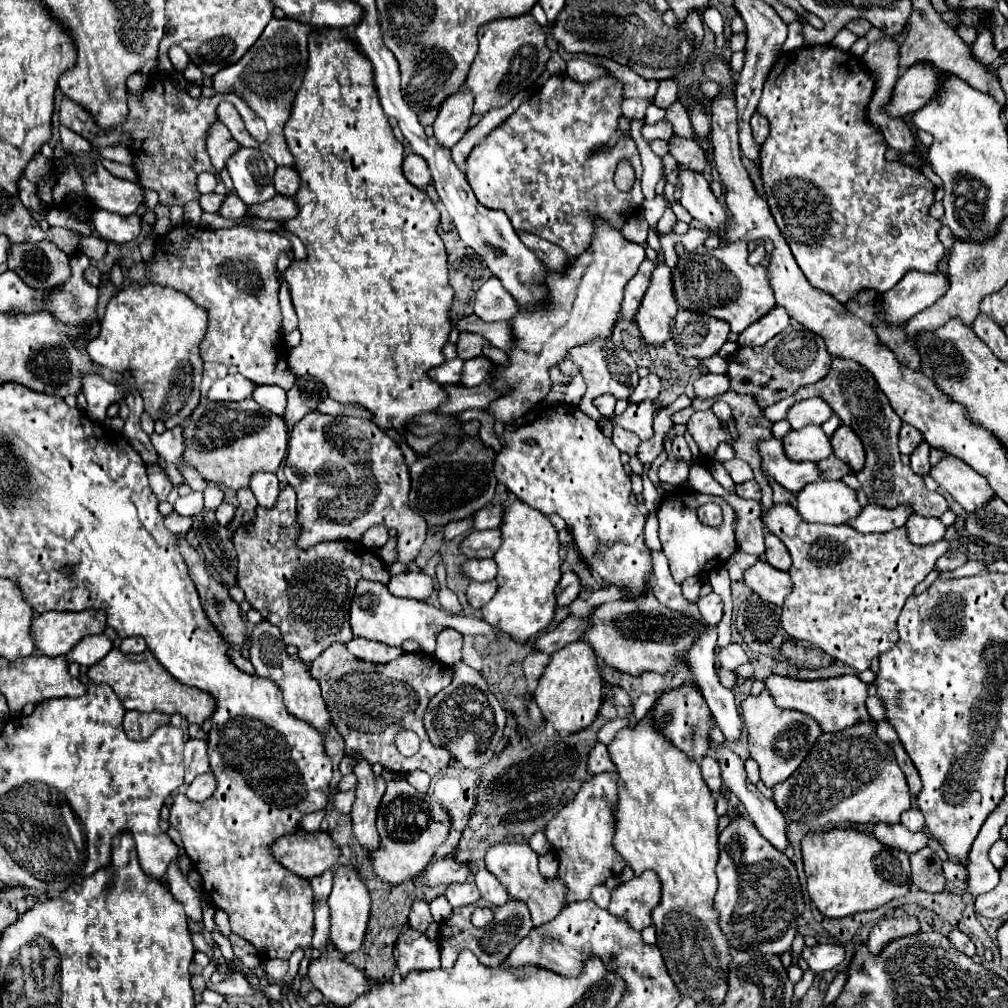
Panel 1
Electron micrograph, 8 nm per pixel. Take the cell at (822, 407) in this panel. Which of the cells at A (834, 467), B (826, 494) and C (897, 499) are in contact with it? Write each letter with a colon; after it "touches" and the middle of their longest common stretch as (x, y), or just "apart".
A: apart
B: apart
C: touches (810, 398)

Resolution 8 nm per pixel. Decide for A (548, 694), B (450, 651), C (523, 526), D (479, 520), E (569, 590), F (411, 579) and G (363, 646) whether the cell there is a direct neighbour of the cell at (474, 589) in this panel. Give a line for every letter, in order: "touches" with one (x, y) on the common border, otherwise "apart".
A: apart
B: apart
C: touches (492, 596)
D: apart
E: apart
F: apart
G: apart

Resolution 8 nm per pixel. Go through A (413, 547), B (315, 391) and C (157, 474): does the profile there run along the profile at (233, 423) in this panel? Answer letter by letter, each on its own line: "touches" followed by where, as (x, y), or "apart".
A: touches (286, 446)
B: touches (285, 423)
C: apart

